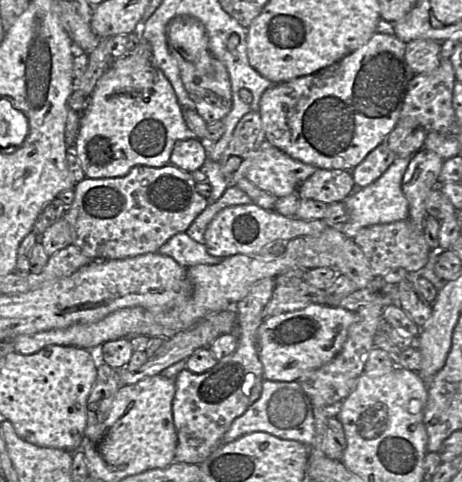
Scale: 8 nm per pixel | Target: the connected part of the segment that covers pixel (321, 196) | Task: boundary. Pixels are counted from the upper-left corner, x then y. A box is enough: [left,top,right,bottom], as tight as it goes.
[297,169,355,205]

